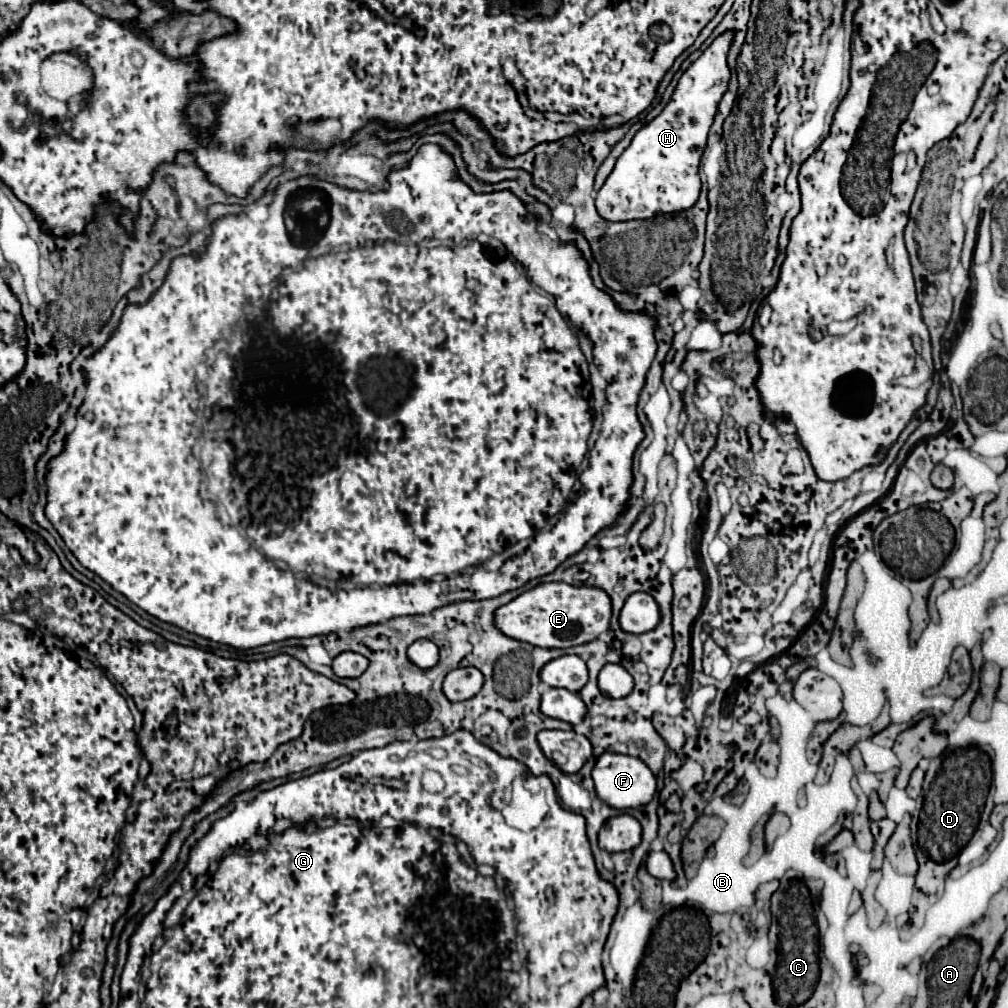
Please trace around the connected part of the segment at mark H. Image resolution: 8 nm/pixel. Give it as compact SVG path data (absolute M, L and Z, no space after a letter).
M725 32L683 72L679 78L677 88L673 90L673 96L669 104L663 108L663 112L653 118L645 128L641 128L627 150L619 156L615 170L605 180L603 188L597 192L597 212L609 220L609 222L621 222L621 220L635 220L635 218L653 218L657 214L671 214L691 208L701 192L701 180L699 180L699 160L703 154L703 148L707 144L707 132L713 124L713 118L717 114L717 106L721 96L727 90L729 82L729 66L725 62L729 44L733 40L733 32Z

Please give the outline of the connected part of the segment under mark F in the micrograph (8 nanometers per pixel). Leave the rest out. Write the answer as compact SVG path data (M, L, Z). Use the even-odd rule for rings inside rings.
M611 752L597 758L597 764L593 768L593 782L595 782L597 796L607 806L619 808L619 810L639 808L639 806L649 804L653 800L653 796L655 796L655 790L657 790L655 776L647 768L647 764L643 764L639 758L625 756L625 754L611 754Z

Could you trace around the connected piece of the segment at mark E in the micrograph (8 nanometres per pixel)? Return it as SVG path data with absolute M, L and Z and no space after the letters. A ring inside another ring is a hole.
M565 582L539 584L495 612L495 626L515 638L541 648L569 648L587 644L609 630L611 598L595 586L569 586Z

